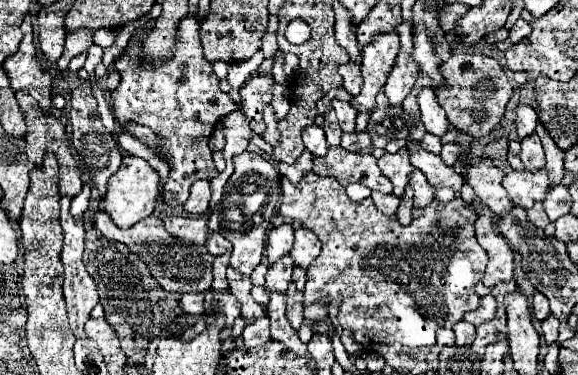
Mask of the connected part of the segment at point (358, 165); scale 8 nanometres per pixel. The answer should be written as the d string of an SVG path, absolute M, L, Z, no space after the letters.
M331 146L323 158L313 158L313 172L317 176L337 178L343 186L351 182L361 182L371 190L391 194L391 182L377 168L373 154L347 152L341 146Z

